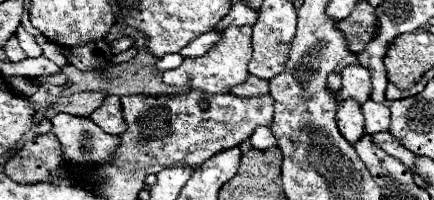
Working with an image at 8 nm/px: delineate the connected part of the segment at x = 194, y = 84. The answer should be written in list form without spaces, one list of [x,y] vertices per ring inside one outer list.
[[[230,26],[224,30],[222,40],[210,48],[210,52],[206,52],[200,58],[186,58],[178,68],[164,72],[164,82],[170,86],[178,86],[182,90],[202,90],[206,96],[212,94],[226,94],[230,86],[242,84],[248,78],[248,62],[252,58],[252,28],[250,26]]]

